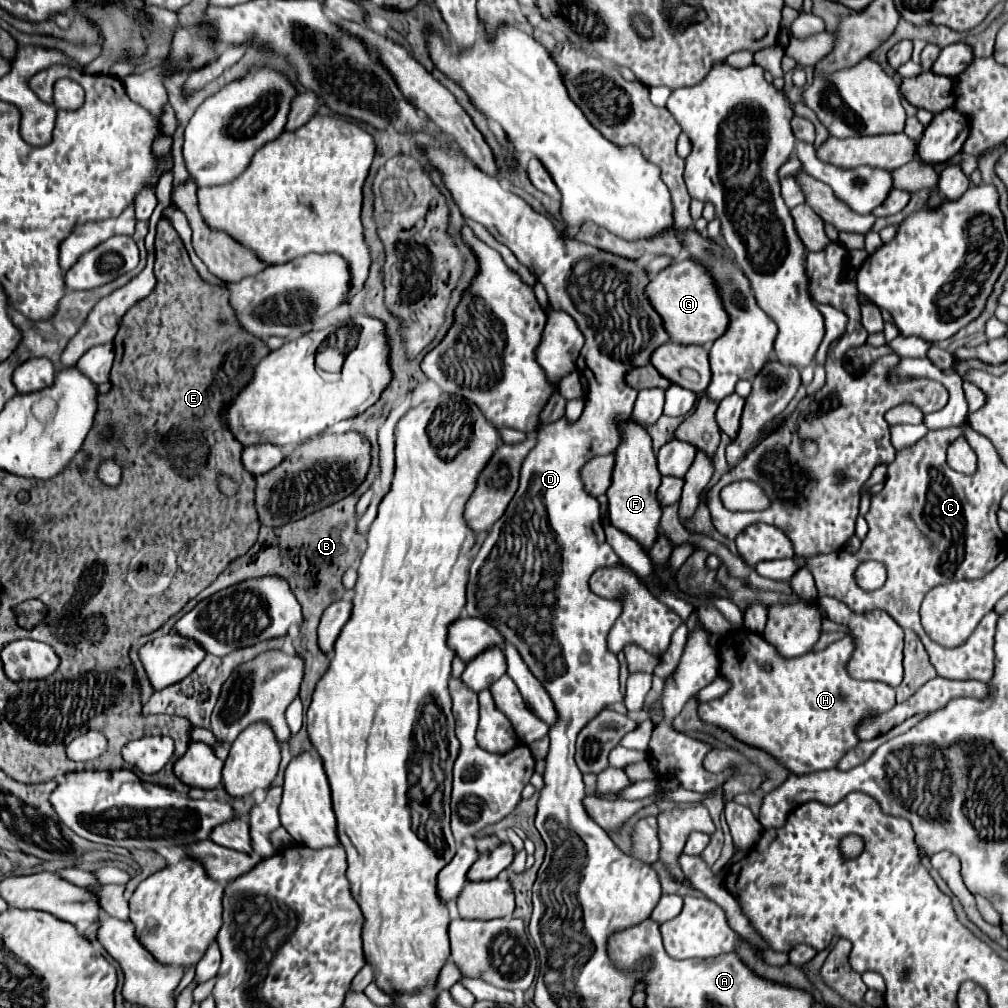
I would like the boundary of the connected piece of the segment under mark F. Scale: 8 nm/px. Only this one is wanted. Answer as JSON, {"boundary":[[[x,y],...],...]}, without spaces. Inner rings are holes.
{"boundary":[[[634,419],[622,421],[620,443],[614,451],[614,457],[616,457],[616,463],[614,463],[614,473],[612,473],[612,485],[606,491],[608,505],[610,505],[610,521],[614,527],[622,529],[630,537],[634,537],[644,549],[648,549],[658,537],[658,523],[662,515],[662,507],[656,499],[656,489],[660,485],[662,475],[656,469],[652,437]]]}

